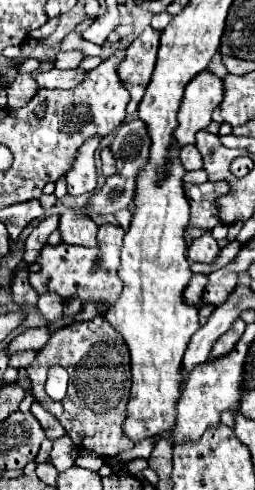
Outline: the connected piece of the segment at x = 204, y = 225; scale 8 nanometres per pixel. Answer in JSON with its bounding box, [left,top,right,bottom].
[185,181,231,243]

